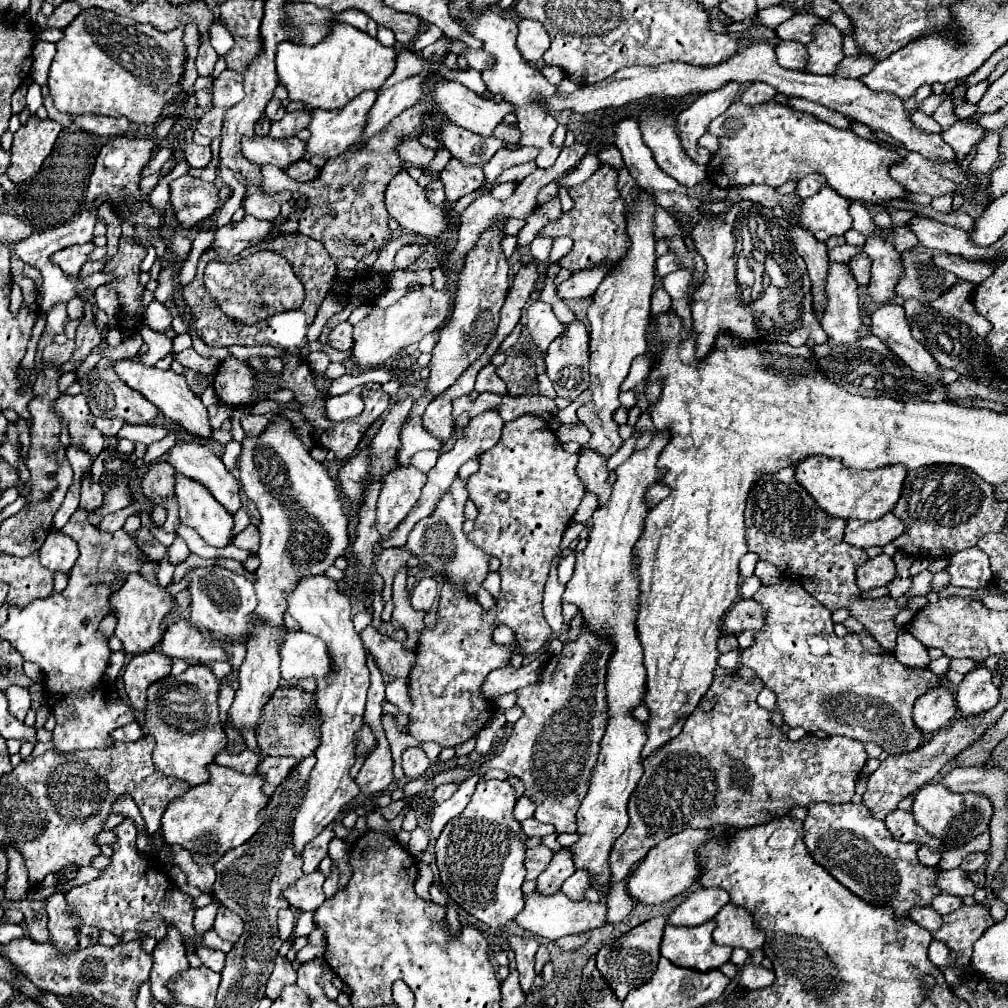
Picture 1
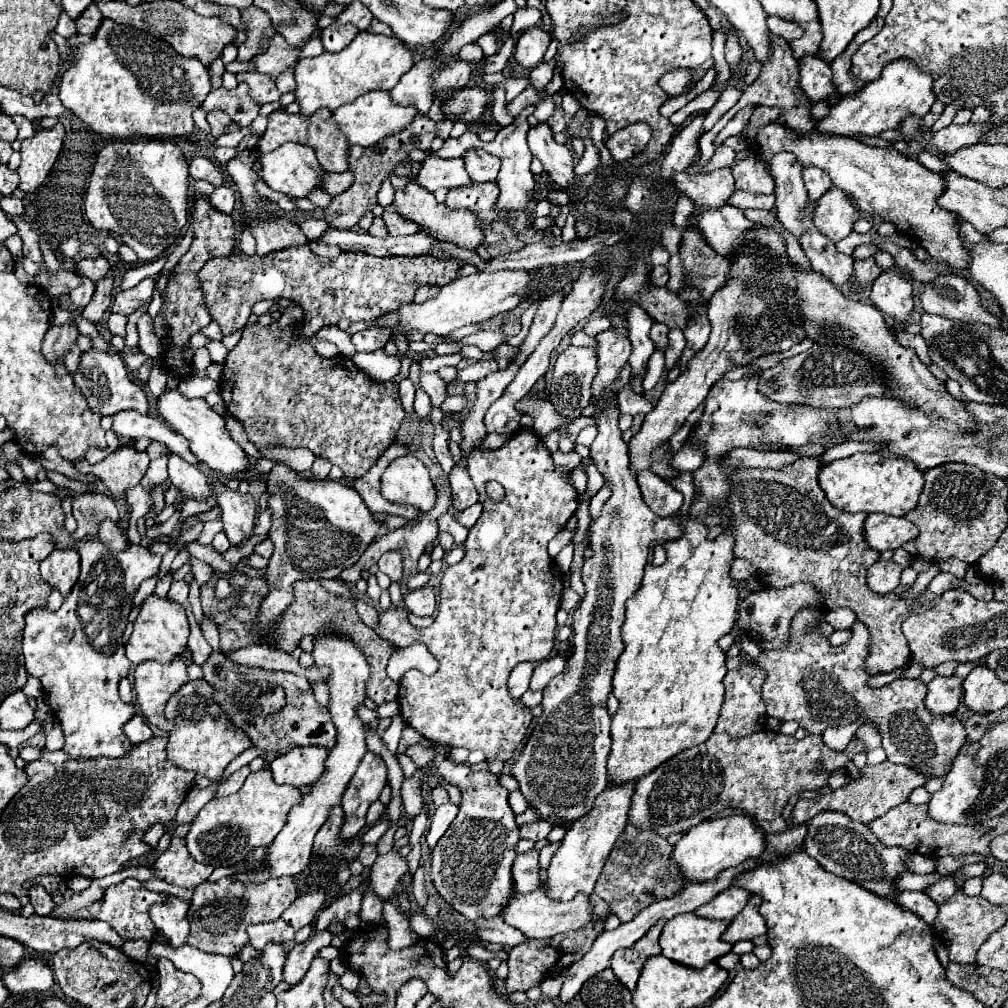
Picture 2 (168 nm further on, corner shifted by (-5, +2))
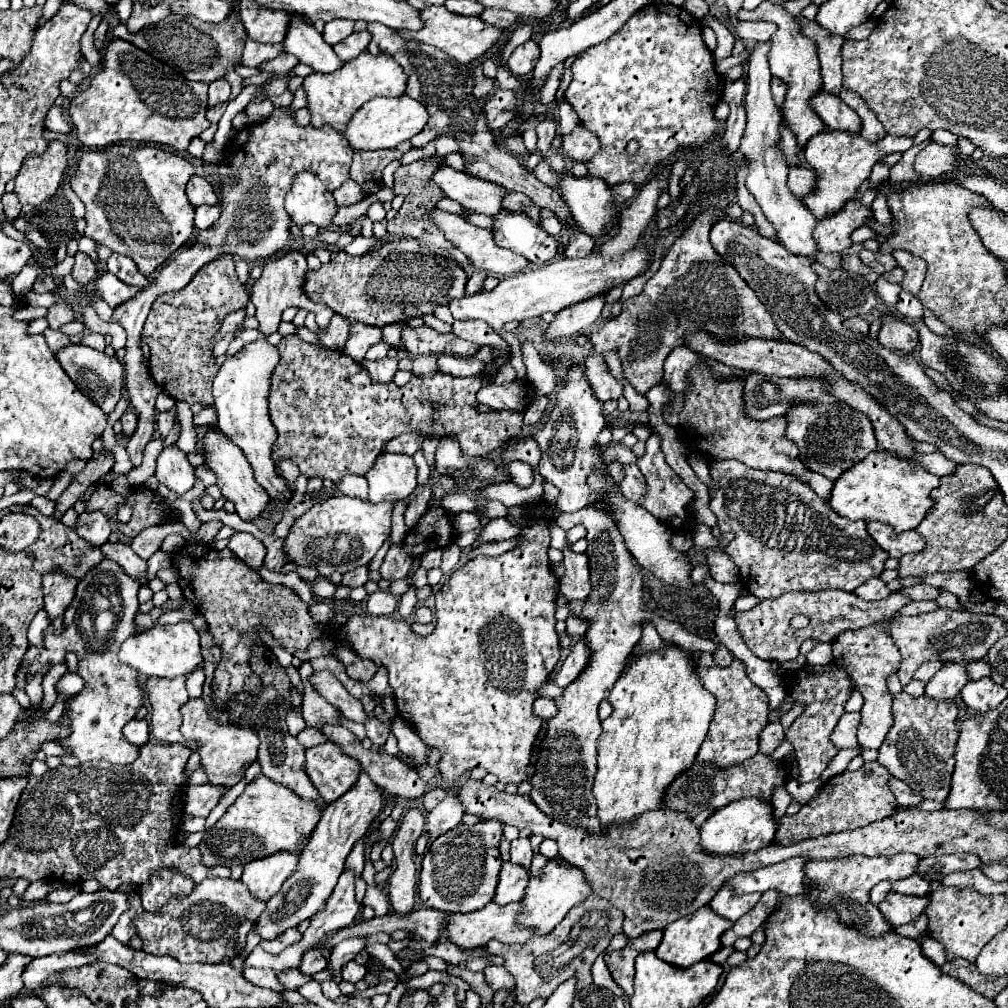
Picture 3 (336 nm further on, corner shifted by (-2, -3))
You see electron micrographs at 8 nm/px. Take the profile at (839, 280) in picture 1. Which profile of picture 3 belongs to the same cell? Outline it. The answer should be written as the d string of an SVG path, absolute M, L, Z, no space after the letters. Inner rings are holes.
M756 42L750 58L748 58L748 70L746 70L746 96L744 96L744 108L748 114L748 124L742 136L740 152L750 158L750 174L746 180L746 188L754 194L756 202L760 204L766 218L774 224L778 230L780 242L786 250L798 256L814 256L818 252L818 244L814 244L814 228L816 228L816 216L798 200L786 186L788 178L788 166L784 156L774 148L778 140L778 126L780 126L780 112L778 106L772 100L770 94L770 66L766 64L766 52L770 52L770 42Z

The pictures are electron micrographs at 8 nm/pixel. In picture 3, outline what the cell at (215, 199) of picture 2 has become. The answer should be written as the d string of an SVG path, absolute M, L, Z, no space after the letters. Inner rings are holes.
M216 204L216 206L198 206L196 208L196 220L194 220L194 224L196 224L198 230L210 228L214 222L218 222L220 214L222 214L220 204Z

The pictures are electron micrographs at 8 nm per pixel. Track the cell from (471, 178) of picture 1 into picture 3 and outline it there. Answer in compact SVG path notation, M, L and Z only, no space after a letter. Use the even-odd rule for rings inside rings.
M502 208L502 212L498 212L498 216L492 216L492 232L494 232L494 240L498 246L518 252L520 256L528 258L534 264L544 264L556 256L558 240L554 236L550 236L548 232L544 232L540 228L540 224L532 222L526 214L520 214L520 212L514 214L514 212Z

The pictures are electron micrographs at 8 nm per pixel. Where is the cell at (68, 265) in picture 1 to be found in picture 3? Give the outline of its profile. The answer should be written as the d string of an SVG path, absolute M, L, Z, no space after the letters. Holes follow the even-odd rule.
M104 270L98 278L96 278L96 292L108 302L110 308L116 308L118 304L126 302L128 298L136 296L138 294L138 288L136 286L128 286L124 282L120 282L112 272Z

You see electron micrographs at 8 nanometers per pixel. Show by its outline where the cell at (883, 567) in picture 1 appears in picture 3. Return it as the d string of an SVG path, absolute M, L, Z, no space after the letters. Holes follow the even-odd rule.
M874 576L856 590L856 596L860 596L862 600L884 600L886 596L890 596L890 592L892 590L888 588L888 584L880 576Z

